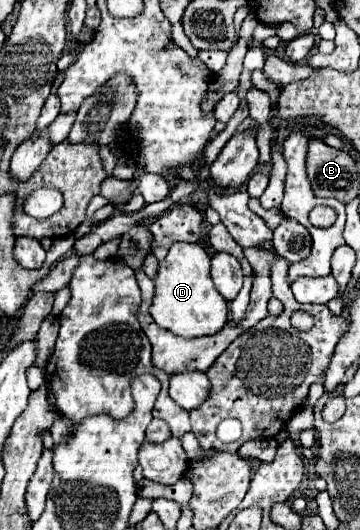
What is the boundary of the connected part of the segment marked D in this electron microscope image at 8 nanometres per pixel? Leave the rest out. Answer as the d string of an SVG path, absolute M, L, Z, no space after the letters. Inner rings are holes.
M175 242L165 260L159 262L159 272L155 276L155 298L149 312L161 328L183 338L197 338L217 334L227 324L227 300L221 298L213 286L209 262L211 258L203 246L189 242Z

